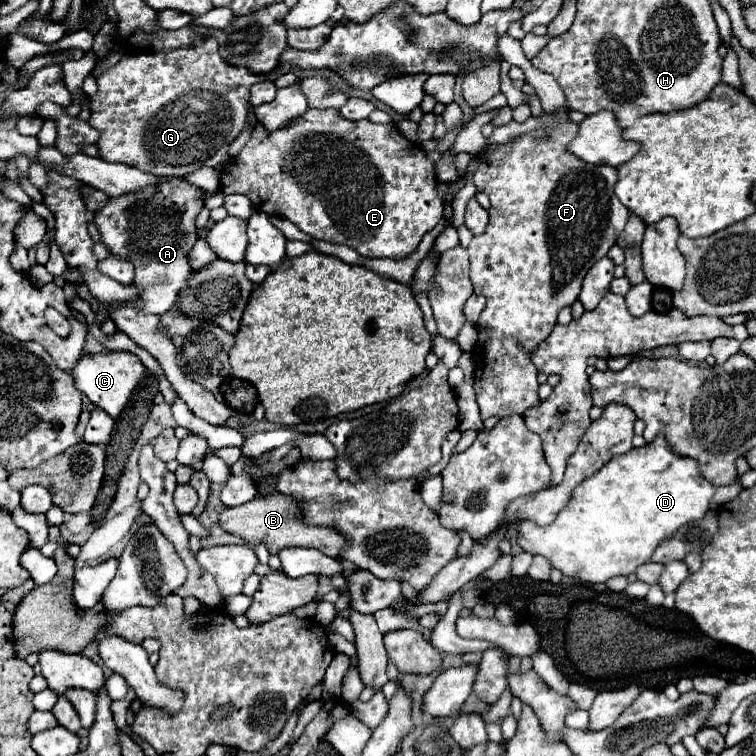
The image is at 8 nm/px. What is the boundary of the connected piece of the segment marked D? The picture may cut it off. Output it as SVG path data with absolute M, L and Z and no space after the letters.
M658 437L640 449L632 449L626 455L610 459L598 473L594 473L574 491L570 503L558 513L552 525L538 527L530 521L520 525L518 543L528 553L548 557L552 567L560 569L564 575L582 579L586 583L606 583L610 577L634 573L638 565L650 561L654 549L666 537L672 537L682 525L702 519L710 509L714 493L716 487L710 485L710 481L704 481L698 463L690 457L674 453L666 441Z

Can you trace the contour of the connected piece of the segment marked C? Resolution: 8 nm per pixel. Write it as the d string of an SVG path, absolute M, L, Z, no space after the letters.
M108 351L108 353L82 355L68 373L78 391L82 391L96 407L104 409L108 415L118 419L124 407L128 405L130 395L146 377L146 367L130 351Z

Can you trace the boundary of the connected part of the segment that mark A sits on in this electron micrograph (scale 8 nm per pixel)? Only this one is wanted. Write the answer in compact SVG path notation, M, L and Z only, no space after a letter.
M170 177L158 185L158 189L142 189L142 193L110 197L106 205L96 211L94 223L100 233L100 243L110 249L110 255L128 259L134 265L132 285L138 289L138 297L128 301L128 305L140 313L156 315L164 315L176 305L194 273L190 269L188 253L198 239L196 217L202 207L202 189L194 187L184 177Z

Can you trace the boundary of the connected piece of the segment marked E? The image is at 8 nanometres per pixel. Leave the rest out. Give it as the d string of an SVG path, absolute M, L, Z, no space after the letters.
M308 107L308 111L290 121L290 125L284 125L282 129L270 133L266 127L262 127L262 123L258 123L254 127L254 133L250 137L250 141L244 145L244 149L234 157L234 163L228 163L222 171L222 179L220 179L220 191L224 195L232 195L232 193L240 193L246 195L256 211L268 213L268 215L280 215L286 217L288 221L292 221L300 231L308 233L314 239L322 239L322 241L330 241L330 243L342 243L352 247L356 253L364 255L364 257L388 257L388 259L404 259L408 257L412 251L416 251L416 247L420 245L422 237L434 229L440 219L442 219L442 201L436 195L436 171L434 171L434 163L426 157L426 153L410 143L396 125L376 125L368 119L362 121L350 121L346 117L340 115L338 109L312 109Z

